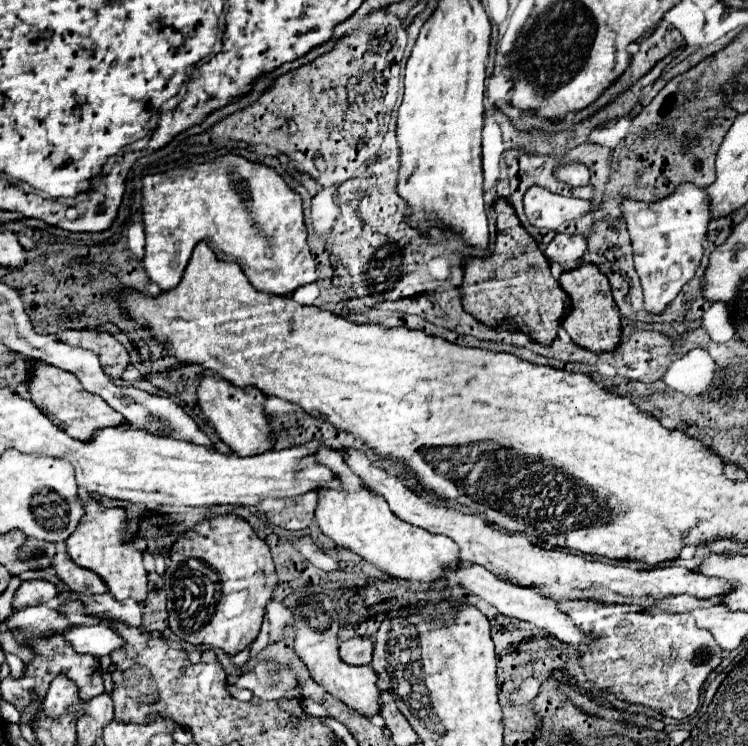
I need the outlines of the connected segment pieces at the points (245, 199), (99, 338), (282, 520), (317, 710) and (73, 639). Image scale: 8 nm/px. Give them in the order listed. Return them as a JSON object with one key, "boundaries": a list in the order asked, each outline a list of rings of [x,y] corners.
{"boundaries":[[[[226,154],[218,160],[204,164],[189,163],[187,167],[176,167],[156,176],[146,176],[142,188],[144,196],[144,232],[146,232],[146,256],[144,268],[148,278],[168,292],[178,286],[190,254],[198,242],[206,242],[218,259],[236,262],[248,276],[250,284],[260,292],[270,294],[292,294],[296,288],[316,282],[316,260],[306,244],[306,226],[302,214],[302,198],[292,192],[282,176],[278,176],[266,164],[248,162],[242,156]]],[[[58,328],[56,340],[68,346],[80,346],[84,350],[92,350],[98,354],[104,372],[110,378],[120,378],[126,366],[130,364],[126,348],[106,332],[92,332],[92,330],[66,330]]],[[[306,492],[292,498],[266,498],[258,504],[258,510],[270,514],[272,524],[296,532],[310,526],[316,510],[316,500],[316,492]]],[[[306,698],[306,700],[300,702],[300,704],[302,704],[302,710],[304,710],[306,714],[310,714],[310,716],[330,716],[330,712],[328,712],[322,704],[318,704],[318,702],[310,700],[310,698]]],[[[104,622],[94,624],[94,626],[72,626],[66,632],[62,632],[68,644],[80,654],[92,654],[92,656],[104,656],[110,654],[112,650],[120,648],[124,640],[116,636]]]]}

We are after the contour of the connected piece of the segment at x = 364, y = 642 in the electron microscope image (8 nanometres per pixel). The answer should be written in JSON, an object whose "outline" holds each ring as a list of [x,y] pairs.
{"outline":[[[350,638],[340,642],[340,658],[352,666],[364,666],[372,662],[372,640],[370,638]]]}

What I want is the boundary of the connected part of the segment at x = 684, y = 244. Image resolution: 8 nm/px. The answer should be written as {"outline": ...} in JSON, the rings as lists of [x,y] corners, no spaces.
{"outline":[[[682,184],[672,196],[654,204],[624,200],[622,212],[632,238],[636,272],[642,280],[644,310],[661,314],[682,286],[692,280],[702,260],[702,240],[706,240],[706,228],[710,222],[706,192],[694,184]]]}

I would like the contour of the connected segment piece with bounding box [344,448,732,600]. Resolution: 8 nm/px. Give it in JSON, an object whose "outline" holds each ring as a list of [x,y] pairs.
{"outline":[[[344,450],[344,460],[346,464],[362,478],[362,484],[374,492],[376,496],[382,496],[390,510],[402,518],[404,522],[424,528],[430,534],[444,534],[452,538],[460,546],[460,558],[464,566],[480,564],[486,570],[490,570],[494,576],[498,576],[504,582],[512,582],[518,586],[530,586],[536,588],[540,596],[554,598],[558,600],[560,594],[572,592],[572,590],[584,590],[584,588],[608,588],[614,594],[622,596],[654,596],[654,600],[668,598],[668,596],[680,596],[680,594],[690,594],[696,598],[720,598],[724,594],[730,594],[732,584],[720,578],[708,578],[704,574],[692,572],[688,568],[680,566],[666,566],[666,568],[654,568],[654,570],[630,570],[620,564],[612,562],[598,562],[598,560],[588,560],[580,554],[570,554],[564,550],[546,550],[536,544],[532,544],[524,534],[506,534],[504,530],[494,528],[488,524],[484,518],[476,514],[466,514],[456,508],[446,508],[446,506],[436,506],[418,496],[412,488],[406,486],[404,480],[388,474],[384,468],[380,468],[376,462],[372,462],[366,452],[362,450]]]}

